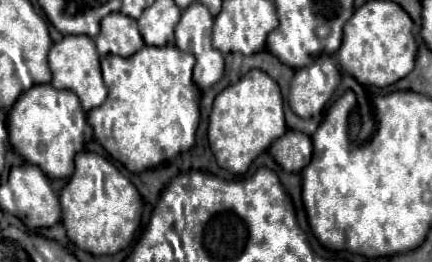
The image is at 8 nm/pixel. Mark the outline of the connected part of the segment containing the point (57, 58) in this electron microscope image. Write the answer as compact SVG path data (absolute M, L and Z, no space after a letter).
M65 35L59 43L53 43L49 51L49 67L53 73L51 85L55 89L69 89L77 93L81 105L85 111L101 105L107 97L107 87L101 77L101 67L99 67L99 53L95 49L95 41L85 35Z

